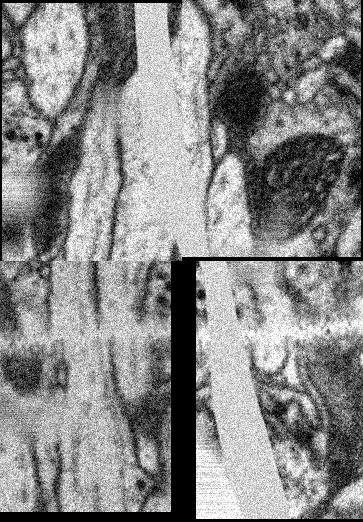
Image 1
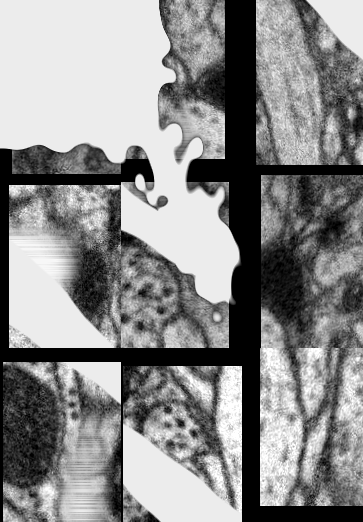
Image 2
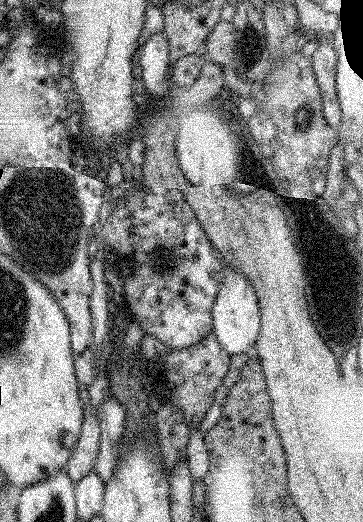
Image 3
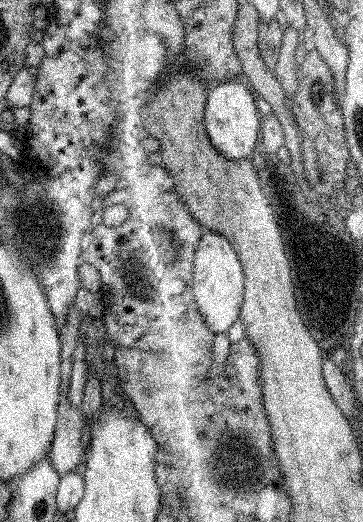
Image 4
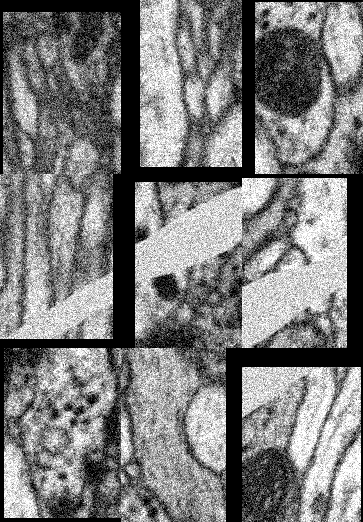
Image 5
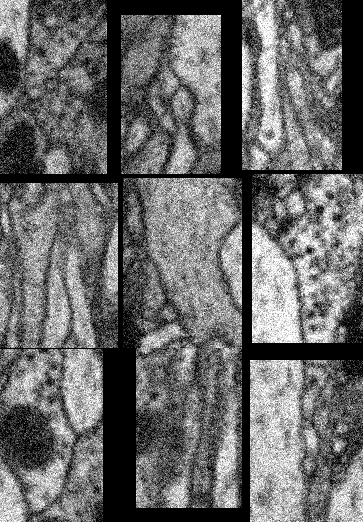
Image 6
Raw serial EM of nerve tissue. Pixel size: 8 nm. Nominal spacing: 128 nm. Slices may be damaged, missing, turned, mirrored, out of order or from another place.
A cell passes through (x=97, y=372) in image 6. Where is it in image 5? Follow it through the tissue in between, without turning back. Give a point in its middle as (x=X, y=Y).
(x=343, y=32)

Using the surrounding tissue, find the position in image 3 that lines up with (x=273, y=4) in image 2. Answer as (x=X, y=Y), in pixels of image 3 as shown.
(x=296, y=338)

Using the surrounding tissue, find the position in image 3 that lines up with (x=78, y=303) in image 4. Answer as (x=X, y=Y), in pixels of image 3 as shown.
(x=94, y=290)

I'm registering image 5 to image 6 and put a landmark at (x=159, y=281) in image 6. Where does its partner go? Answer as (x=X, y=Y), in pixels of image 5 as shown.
(x=134, y=436)

